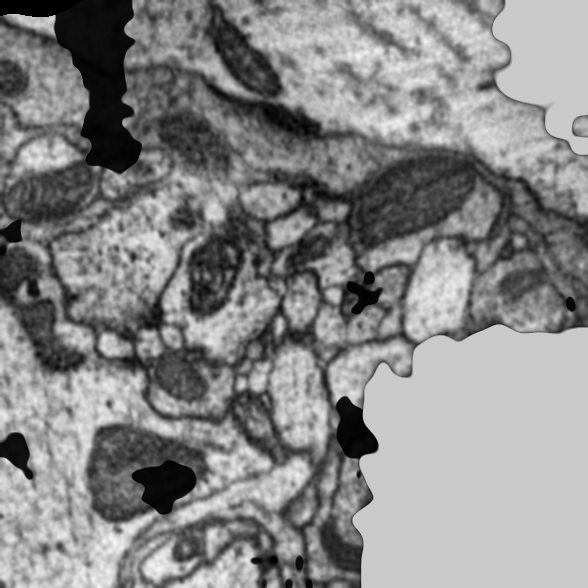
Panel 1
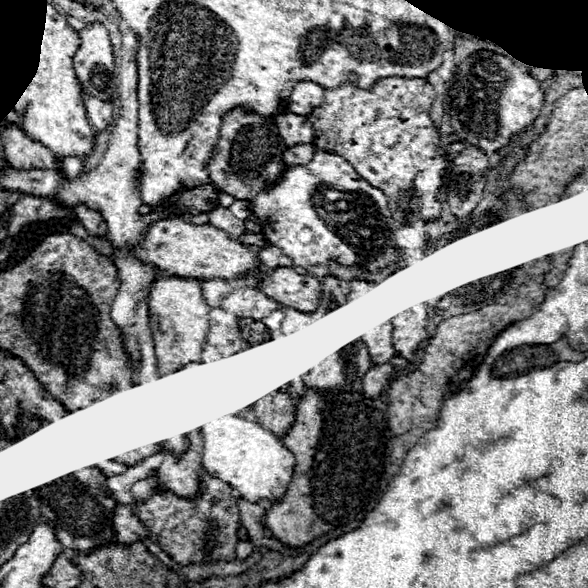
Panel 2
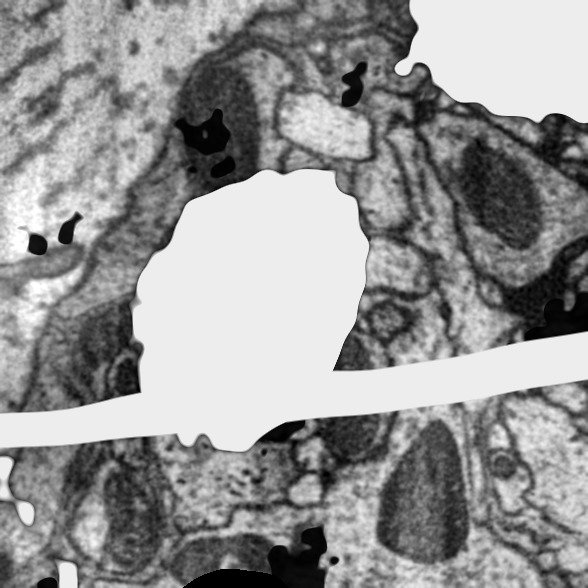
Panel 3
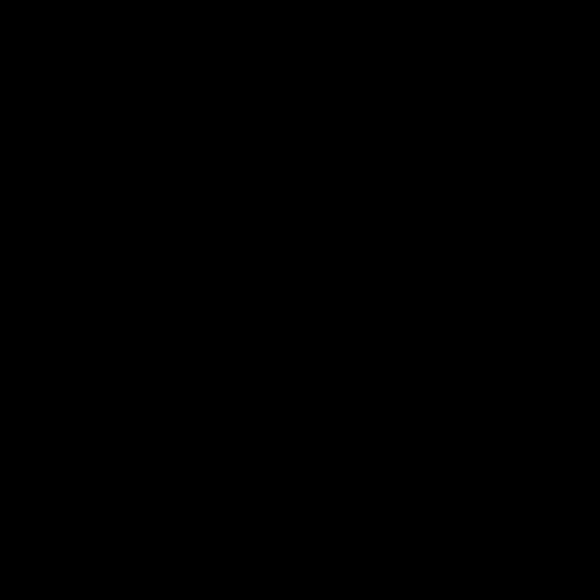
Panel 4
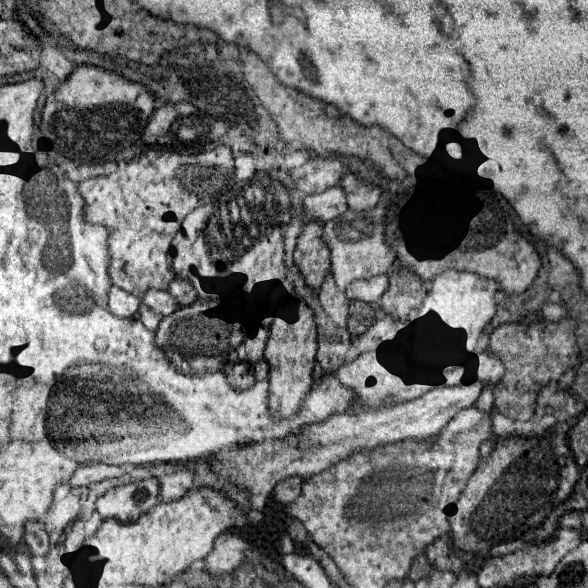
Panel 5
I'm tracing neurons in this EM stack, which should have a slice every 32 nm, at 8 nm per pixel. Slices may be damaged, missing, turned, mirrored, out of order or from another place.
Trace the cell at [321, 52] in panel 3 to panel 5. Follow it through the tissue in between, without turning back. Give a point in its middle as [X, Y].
[551, 311]

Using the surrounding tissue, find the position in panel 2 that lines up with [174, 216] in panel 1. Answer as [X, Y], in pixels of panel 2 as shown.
[413, 195]

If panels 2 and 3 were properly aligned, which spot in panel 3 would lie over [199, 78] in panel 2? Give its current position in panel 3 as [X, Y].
[414, 487]

